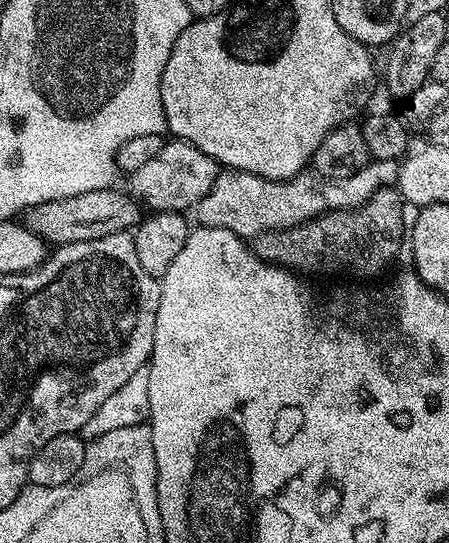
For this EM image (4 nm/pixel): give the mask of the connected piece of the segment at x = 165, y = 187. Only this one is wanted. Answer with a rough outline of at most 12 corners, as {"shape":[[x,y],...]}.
{"shape":[[171,138],[130,173],[129,192],[151,212],[186,213],[221,166]]}

